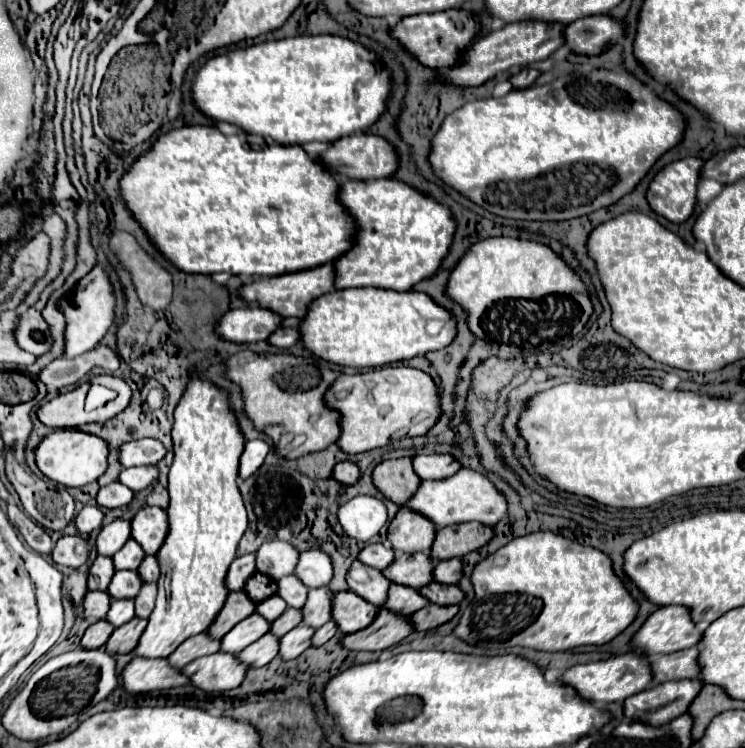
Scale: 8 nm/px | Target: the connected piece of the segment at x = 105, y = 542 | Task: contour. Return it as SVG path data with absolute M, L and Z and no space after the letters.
M114 520L112 524L104 526L96 538L98 554L102 556L114 556L130 538L130 522L128 520Z

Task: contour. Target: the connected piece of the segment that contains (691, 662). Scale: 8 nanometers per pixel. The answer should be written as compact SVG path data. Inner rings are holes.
M698 646L678 650L666 656L658 656L652 660L654 682L652 686L666 680L682 680L682 678L698 678L700 676L700 650Z

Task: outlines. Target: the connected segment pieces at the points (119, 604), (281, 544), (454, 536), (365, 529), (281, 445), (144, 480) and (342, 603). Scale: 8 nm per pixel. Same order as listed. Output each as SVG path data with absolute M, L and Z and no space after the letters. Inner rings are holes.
M122 598L122 600L112 600L112 606L106 614L106 620L112 622L116 628L126 624L134 616L134 600L132 598Z
M272 540L260 546L256 552L256 568L258 572L268 574L270 578L282 578L286 574L294 574L300 552L284 540Z
M464 522L456 526L446 526L436 532L436 540L432 546L434 560L448 560L452 556L466 556L472 550L480 550L494 536L492 526L484 526L480 522Z
M364 494L342 504L338 510L338 520L348 536L366 542L386 524L388 508L384 500Z
M250 350L238 352L232 358L228 358L226 376L232 382L240 384L242 394L244 394L244 408L246 408L248 416L254 420L256 428L274 440L276 452L282 458L290 458L290 460L304 456L308 452L324 450L330 444L334 444L342 434L342 420L340 420L338 410L332 410L326 406L324 394L336 382L340 372L334 372L328 366L320 364L320 368L318 368L320 382L316 384L316 388L302 390L302 392L290 392L290 390L278 386L278 382L274 378L276 374L282 372L282 366L274 364L274 368L270 368L270 364L264 364L264 358L268 358L268 356L278 356L278 360L284 358L284 354L256 354Z
M150 464L150 466L136 466L136 468L124 468L120 474L120 482L128 488L132 488L134 492L140 492L144 488L148 488L150 484L154 484L158 480L158 466Z
M350 590L338 592L332 602L332 618L344 634L354 634L368 628L376 620L378 610L378 606L372 606Z

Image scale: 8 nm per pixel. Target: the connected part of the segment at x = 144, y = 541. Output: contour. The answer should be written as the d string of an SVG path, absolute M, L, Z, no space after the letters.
M146 506L138 510L132 520L132 538L146 554L156 554L168 536L168 512L160 506Z

